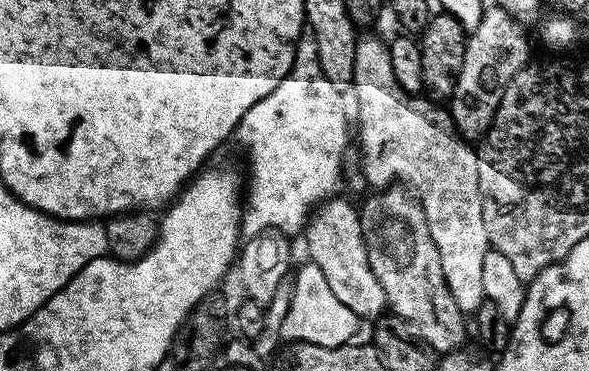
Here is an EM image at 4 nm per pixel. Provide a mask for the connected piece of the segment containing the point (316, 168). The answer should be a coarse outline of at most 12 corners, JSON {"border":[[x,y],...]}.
{"border":[[302,30],[239,121],[241,233],[300,236],[338,194],[351,123]]}

